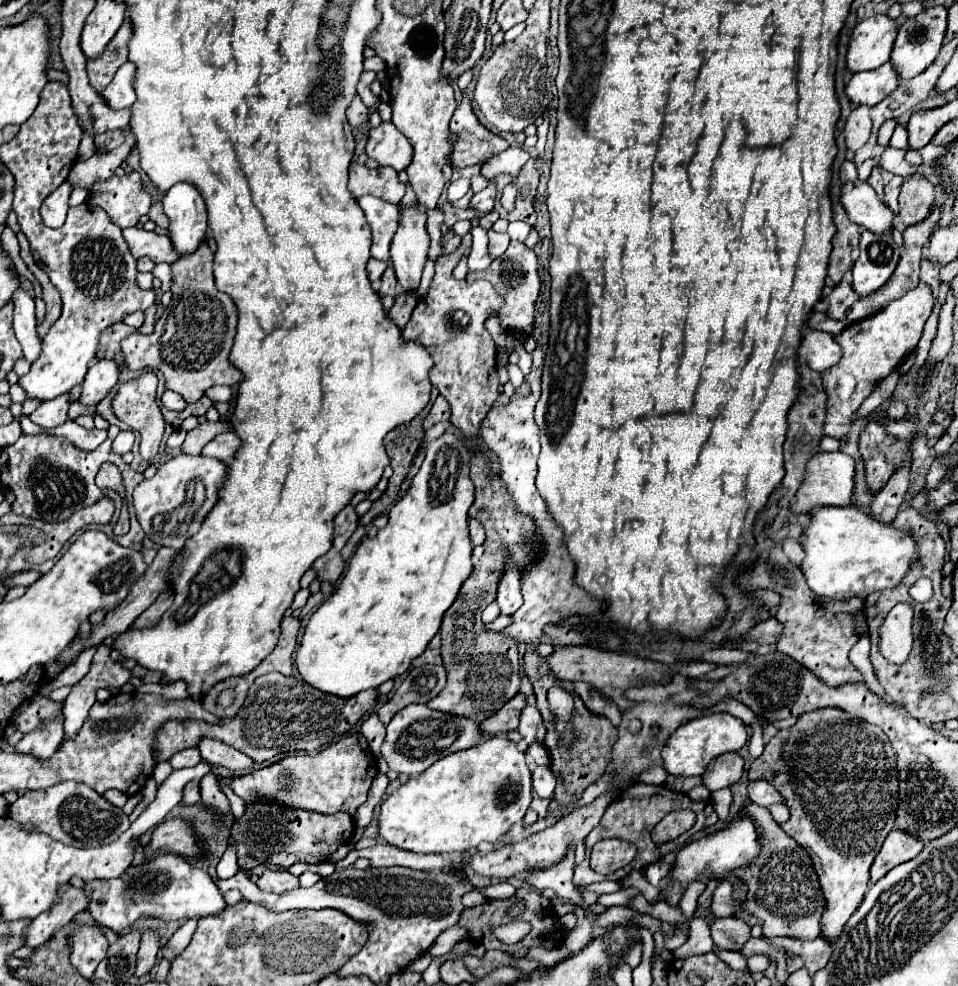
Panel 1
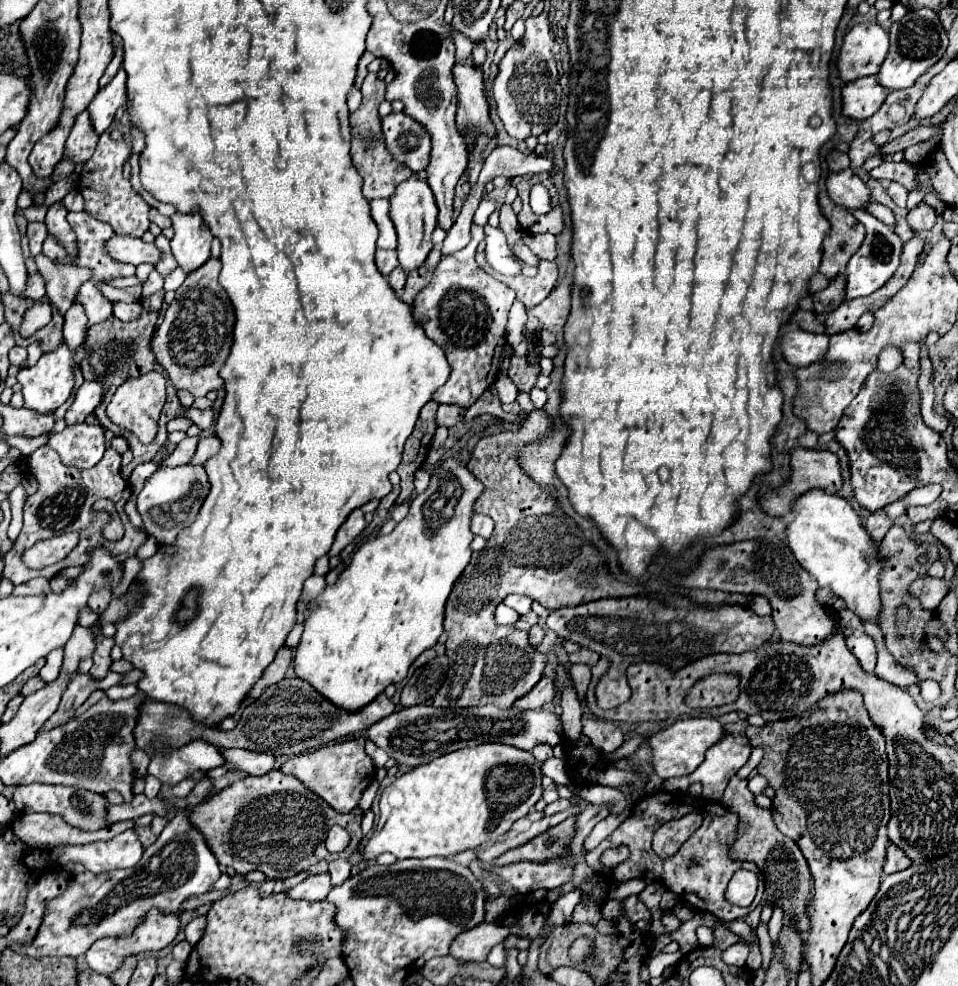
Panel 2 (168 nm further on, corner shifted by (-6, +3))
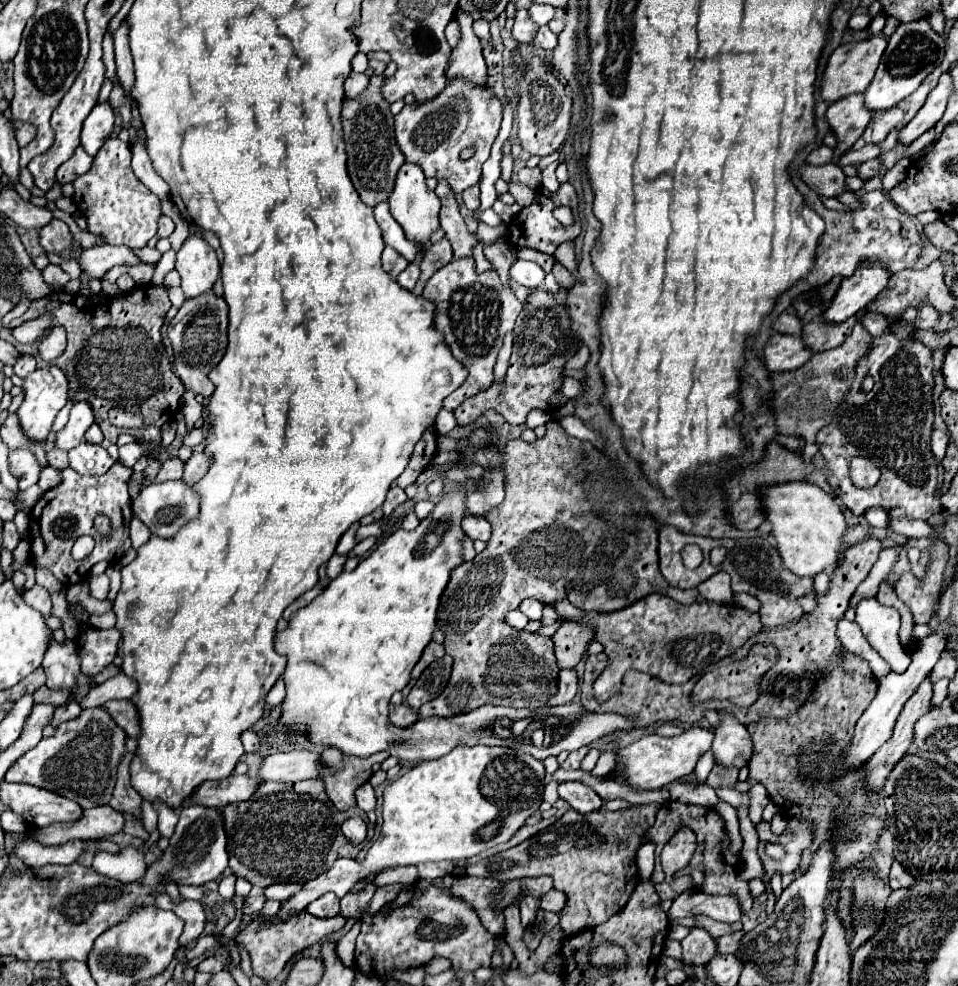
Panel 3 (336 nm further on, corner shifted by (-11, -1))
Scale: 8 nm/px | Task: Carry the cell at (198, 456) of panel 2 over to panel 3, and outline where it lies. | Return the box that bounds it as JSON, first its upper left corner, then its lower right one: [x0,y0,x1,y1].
[183,452,213,486]

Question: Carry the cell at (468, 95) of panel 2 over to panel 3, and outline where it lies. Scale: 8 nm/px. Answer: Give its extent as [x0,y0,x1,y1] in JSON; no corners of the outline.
[447,10,487,86]

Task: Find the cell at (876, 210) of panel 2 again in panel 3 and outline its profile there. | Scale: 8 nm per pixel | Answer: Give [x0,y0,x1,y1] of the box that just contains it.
[837,192,863,210]

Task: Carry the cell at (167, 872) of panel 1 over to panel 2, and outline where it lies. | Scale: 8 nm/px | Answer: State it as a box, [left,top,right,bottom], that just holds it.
[10,808,220,958]

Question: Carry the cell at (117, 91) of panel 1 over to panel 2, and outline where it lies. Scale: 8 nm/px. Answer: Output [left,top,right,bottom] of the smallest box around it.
[88,68,126,134]

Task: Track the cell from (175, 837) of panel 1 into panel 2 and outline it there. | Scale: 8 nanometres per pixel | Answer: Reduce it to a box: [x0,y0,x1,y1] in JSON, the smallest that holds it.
[190,770,362,880]

